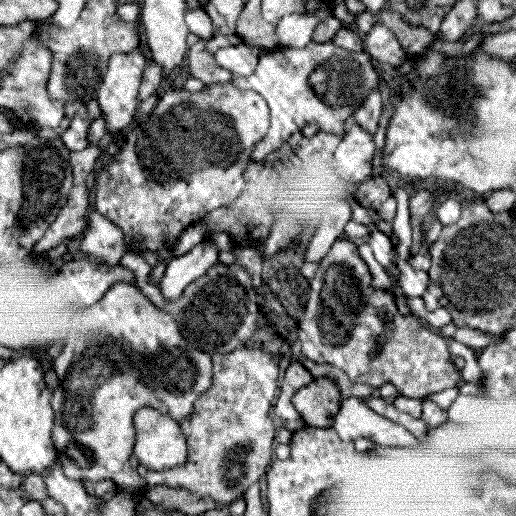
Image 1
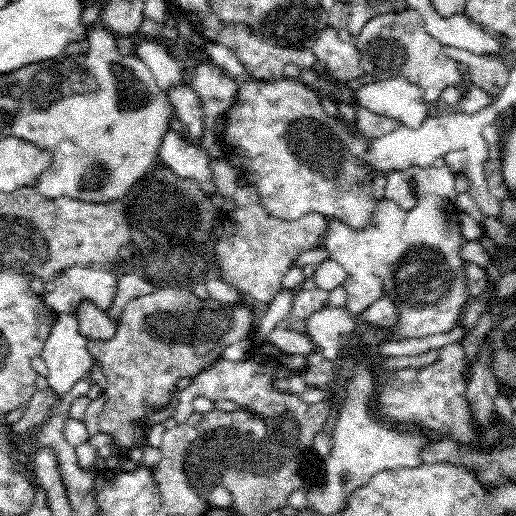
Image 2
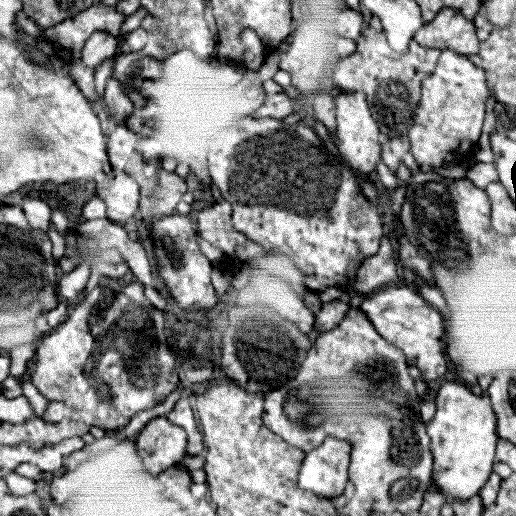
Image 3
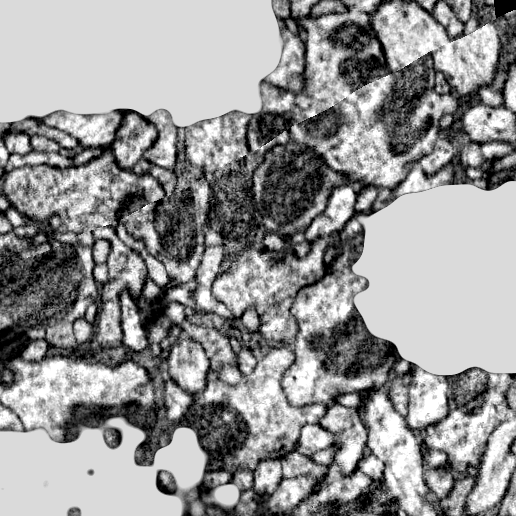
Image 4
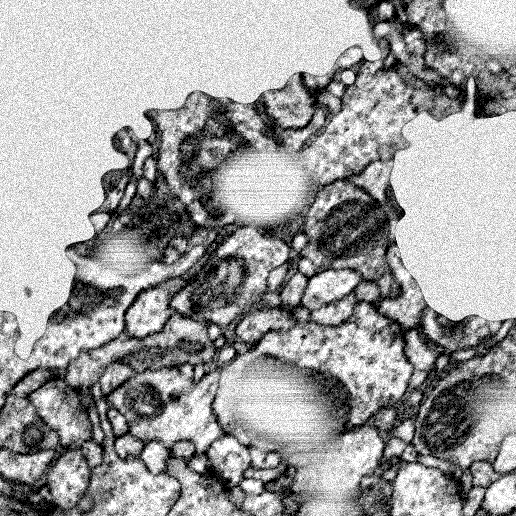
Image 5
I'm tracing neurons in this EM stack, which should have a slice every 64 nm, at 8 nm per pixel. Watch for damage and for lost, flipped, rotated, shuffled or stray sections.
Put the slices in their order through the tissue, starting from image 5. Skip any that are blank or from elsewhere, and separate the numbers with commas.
5, 3, 1, 4, 2

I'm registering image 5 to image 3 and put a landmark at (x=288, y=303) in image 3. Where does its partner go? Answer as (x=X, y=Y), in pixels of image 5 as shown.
(x=348, y=283)

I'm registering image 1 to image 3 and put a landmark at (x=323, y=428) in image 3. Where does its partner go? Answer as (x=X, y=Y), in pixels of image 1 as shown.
(x=155, y=393)

